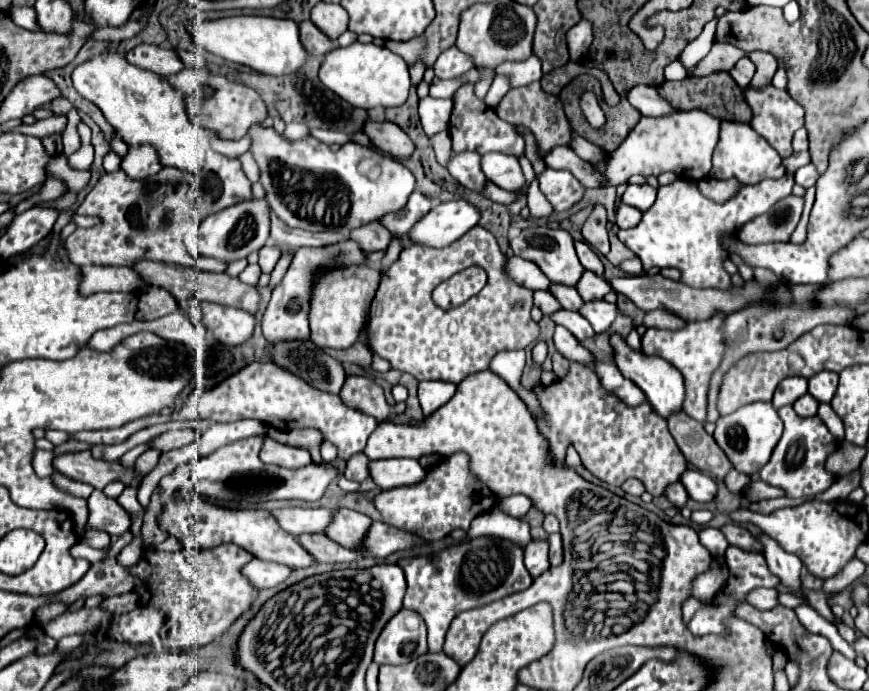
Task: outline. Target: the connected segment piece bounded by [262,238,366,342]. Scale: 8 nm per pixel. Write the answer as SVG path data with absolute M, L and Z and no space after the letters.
M348 238L330 246L322 248L298 248L296 256L280 280L280 284L274 288L272 298L266 306L266 312L262 316L262 334L268 342L274 340L306 340L310 336L310 324L308 324L308 312L312 304L312 288L316 284L316 278L322 276L324 272L338 268L338 266L358 266L366 264L366 254L362 248L356 244L356 240Z

